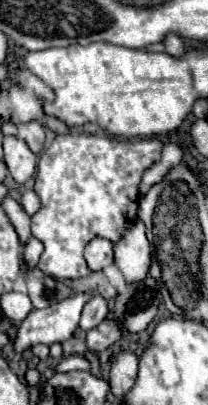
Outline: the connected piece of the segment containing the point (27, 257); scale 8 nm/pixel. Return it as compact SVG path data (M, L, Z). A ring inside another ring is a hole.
M30 239L26 245L24 245L24 261L30 265L30 267L34 267L36 263L38 263L38 259L40 259L40 255L42 255L42 243L38 241L38 239Z

